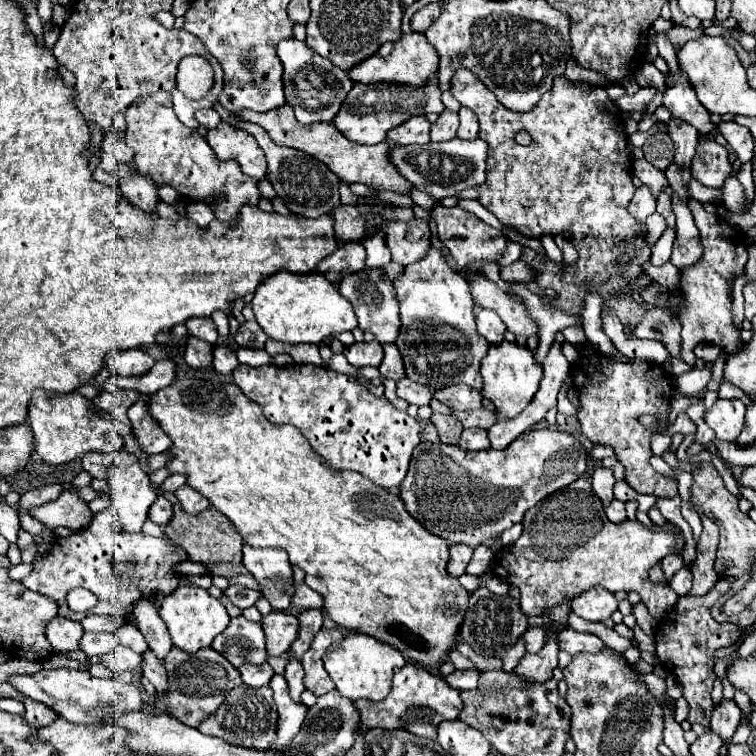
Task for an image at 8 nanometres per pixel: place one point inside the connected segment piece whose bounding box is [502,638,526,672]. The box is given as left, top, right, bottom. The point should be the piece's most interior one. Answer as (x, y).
(510, 658)

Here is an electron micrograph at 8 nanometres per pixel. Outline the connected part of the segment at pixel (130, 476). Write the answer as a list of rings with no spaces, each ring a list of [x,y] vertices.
[[[110,466],[108,484],[112,494],[112,508],[118,512],[124,532],[142,532],[144,522],[148,520],[148,510],[158,498],[150,486],[148,474],[138,466]]]

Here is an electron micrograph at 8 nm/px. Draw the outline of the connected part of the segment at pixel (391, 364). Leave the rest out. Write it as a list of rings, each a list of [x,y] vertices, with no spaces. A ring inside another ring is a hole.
[[[386,344],[386,346],[384,346],[384,360],[382,360],[382,364],[378,366],[378,370],[380,370],[380,374],[382,374],[384,378],[396,380],[396,382],[406,376],[406,374],[404,374],[402,356],[400,356],[396,344]]]

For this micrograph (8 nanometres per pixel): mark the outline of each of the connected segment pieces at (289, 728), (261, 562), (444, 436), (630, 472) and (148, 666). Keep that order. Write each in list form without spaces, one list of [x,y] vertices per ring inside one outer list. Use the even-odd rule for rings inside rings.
[[[274,674],[274,678],[270,680],[270,688],[274,690],[274,702],[278,708],[278,730],[276,730],[276,740],[272,742],[272,750],[284,752],[298,736],[308,708],[304,704],[294,704],[290,700],[284,676]]]
[[[244,544],[244,566],[258,580],[262,596],[274,610],[286,610],[294,598],[292,566],[282,548],[250,548]]]
[[[432,414],[432,424],[438,428],[438,434],[440,434],[440,440],[444,444],[458,444],[460,442],[460,434],[462,434],[462,422],[450,414],[450,416],[444,416],[444,414]]]
[[[580,354],[578,362],[572,364],[572,384],[578,392],[580,408],[578,422],[582,426],[582,434],[594,444],[608,444],[614,448],[616,458],[626,470],[626,484],[634,488],[638,494],[654,494],[660,498],[678,496],[678,480],[666,478],[658,474],[650,466],[652,450],[650,438],[656,432],[664,432],[670,426],[670,410],[672,410],[672,392],[674,392],[674,376],[662,364],[646,362],[646,360],[630,360],[620,362],[610,356]],[[650,414],[658,422],[656,428],[646,428],[640,422],[640,416]]]
[[[146,650],[144,654],[142,654],[142,660],[144,660],[144,668],[142,668],[142,674],[144,674],[144,678],[148,678],[154,686],[156,686],[156,690],[158,690],[158,694],[166,694],[168,690],[168,680],[166,680],[166,670],[164,670],[164,664],[150,652],[150,650]]]

